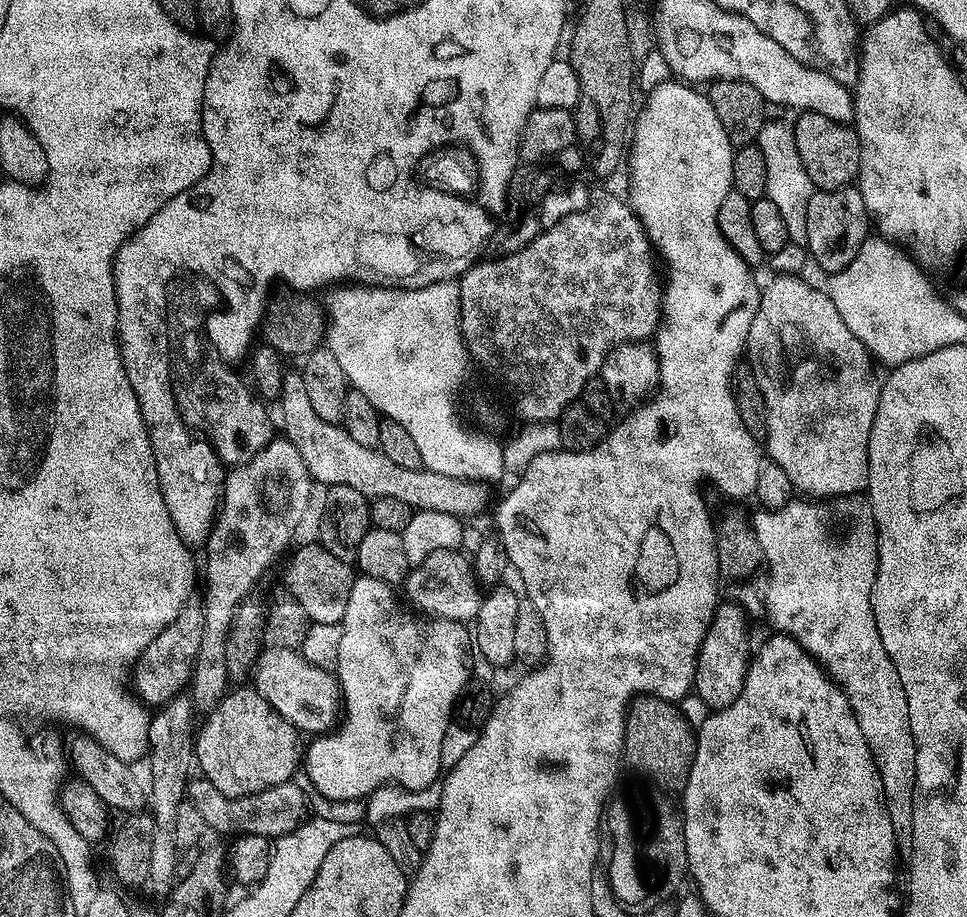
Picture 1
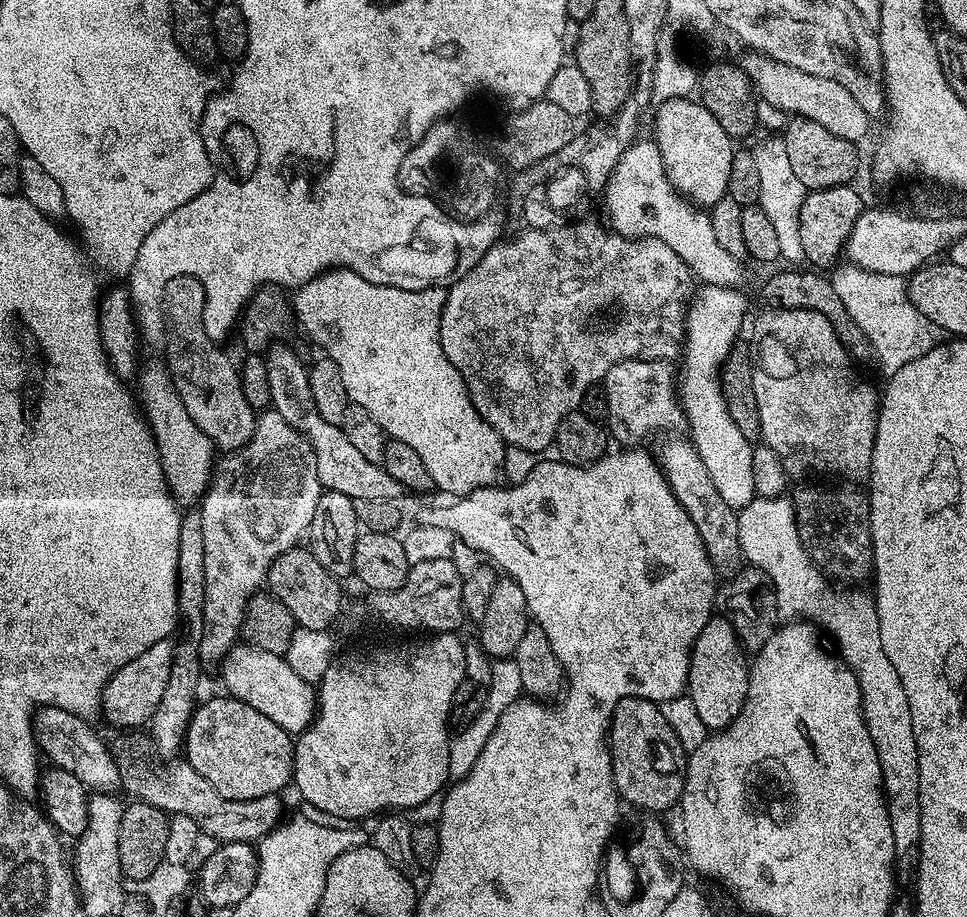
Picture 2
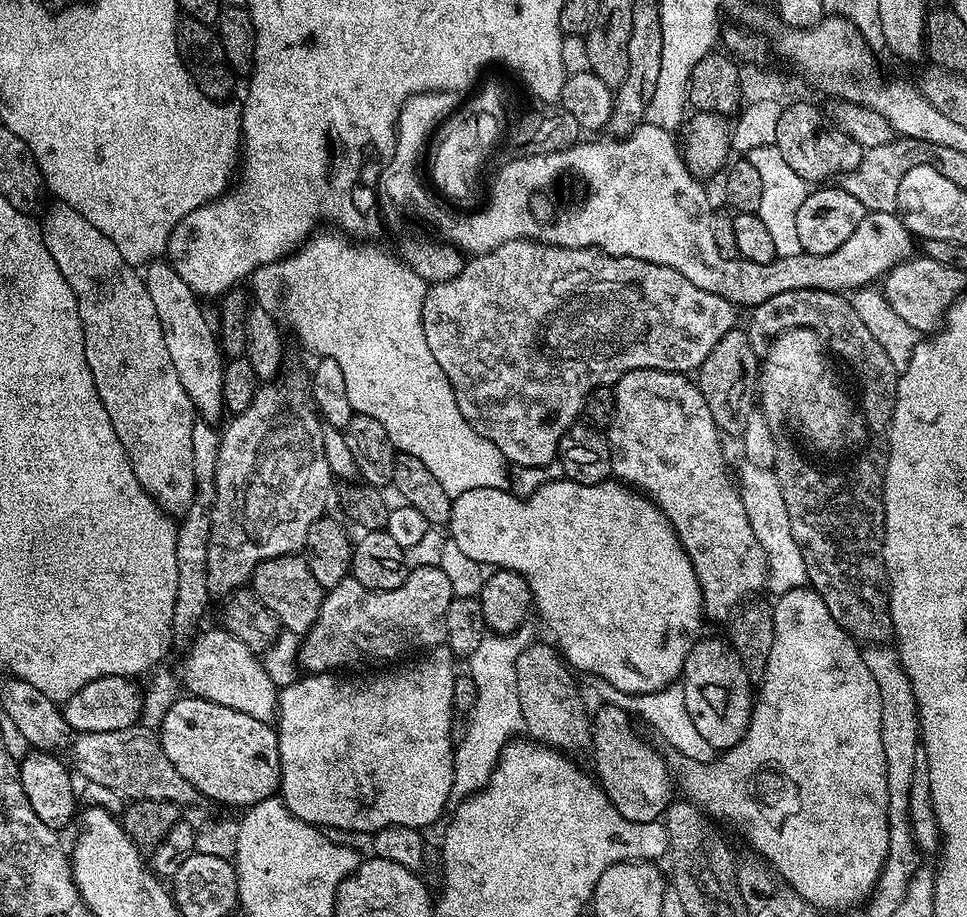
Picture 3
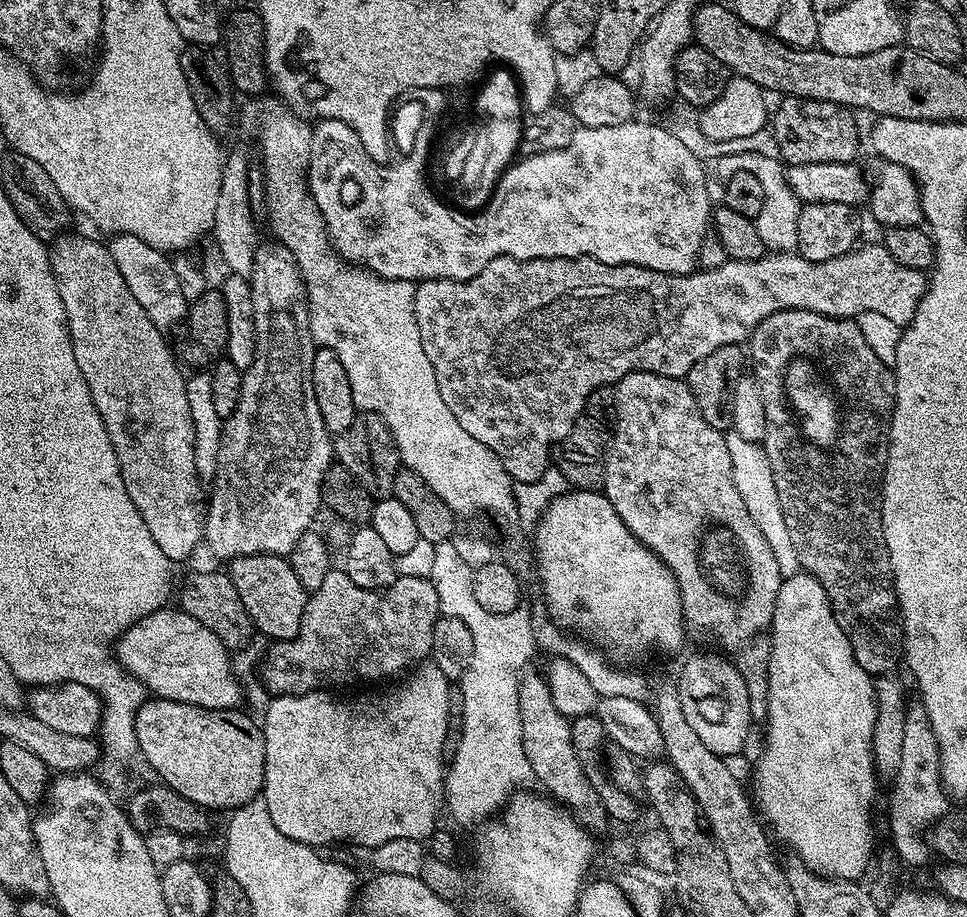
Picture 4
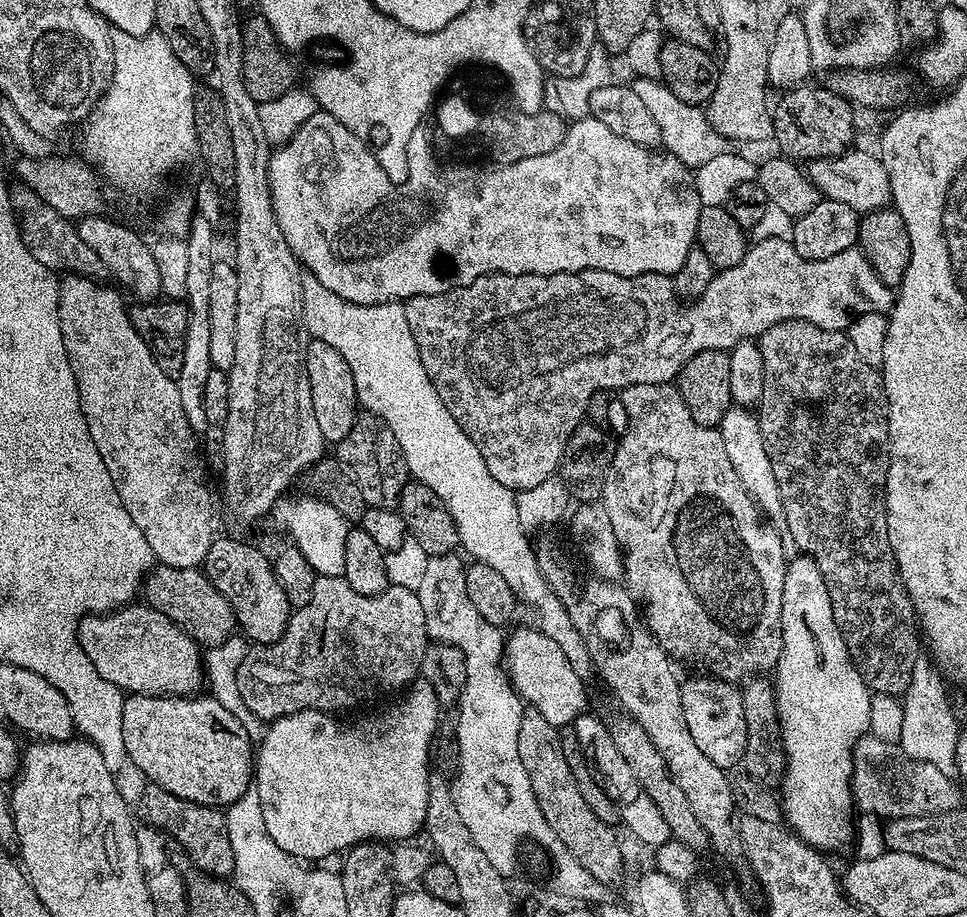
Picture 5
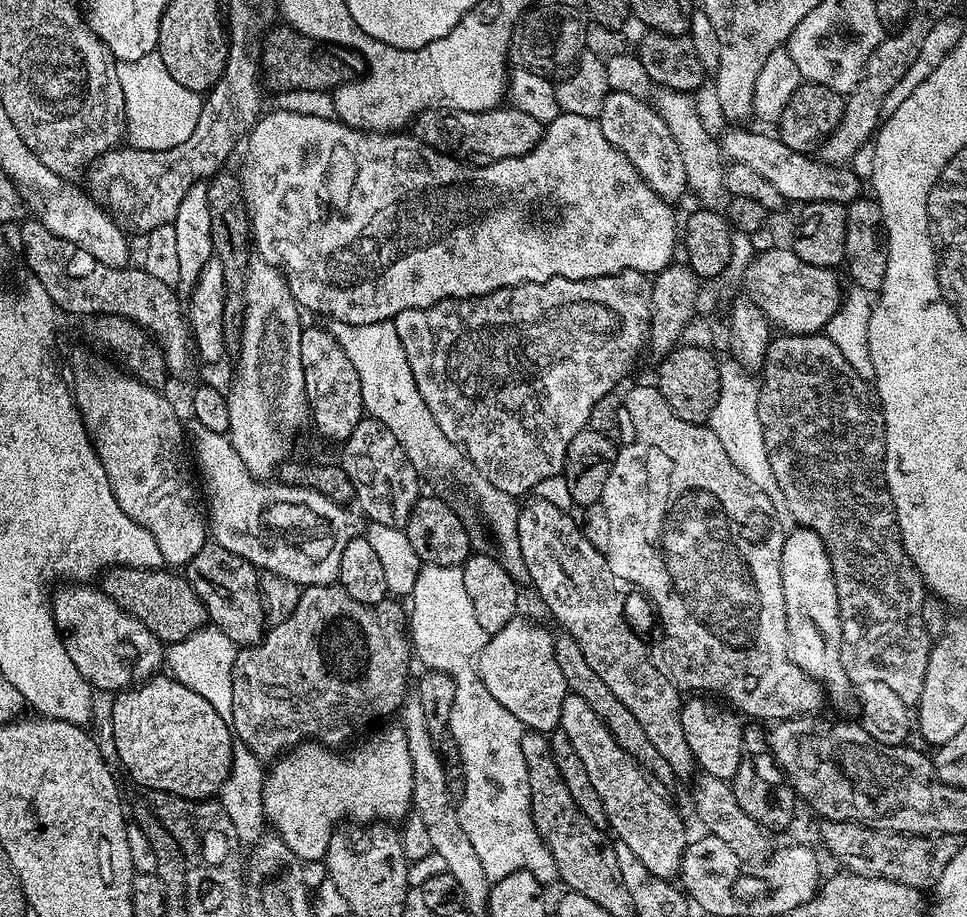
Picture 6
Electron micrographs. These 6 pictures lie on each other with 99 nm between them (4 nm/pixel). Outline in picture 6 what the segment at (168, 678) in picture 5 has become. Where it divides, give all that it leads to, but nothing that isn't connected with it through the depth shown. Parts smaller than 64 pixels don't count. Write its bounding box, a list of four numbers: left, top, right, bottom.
[51,586,166,694]

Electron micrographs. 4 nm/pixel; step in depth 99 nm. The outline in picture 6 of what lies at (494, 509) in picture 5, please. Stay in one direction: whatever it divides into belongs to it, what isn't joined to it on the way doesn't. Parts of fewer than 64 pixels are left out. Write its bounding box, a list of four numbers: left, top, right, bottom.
[330,319,528,582]

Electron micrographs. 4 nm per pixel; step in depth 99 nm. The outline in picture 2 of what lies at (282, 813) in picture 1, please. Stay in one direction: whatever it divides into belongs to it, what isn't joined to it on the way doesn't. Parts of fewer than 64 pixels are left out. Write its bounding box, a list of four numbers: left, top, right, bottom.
[114,740,283,843]

